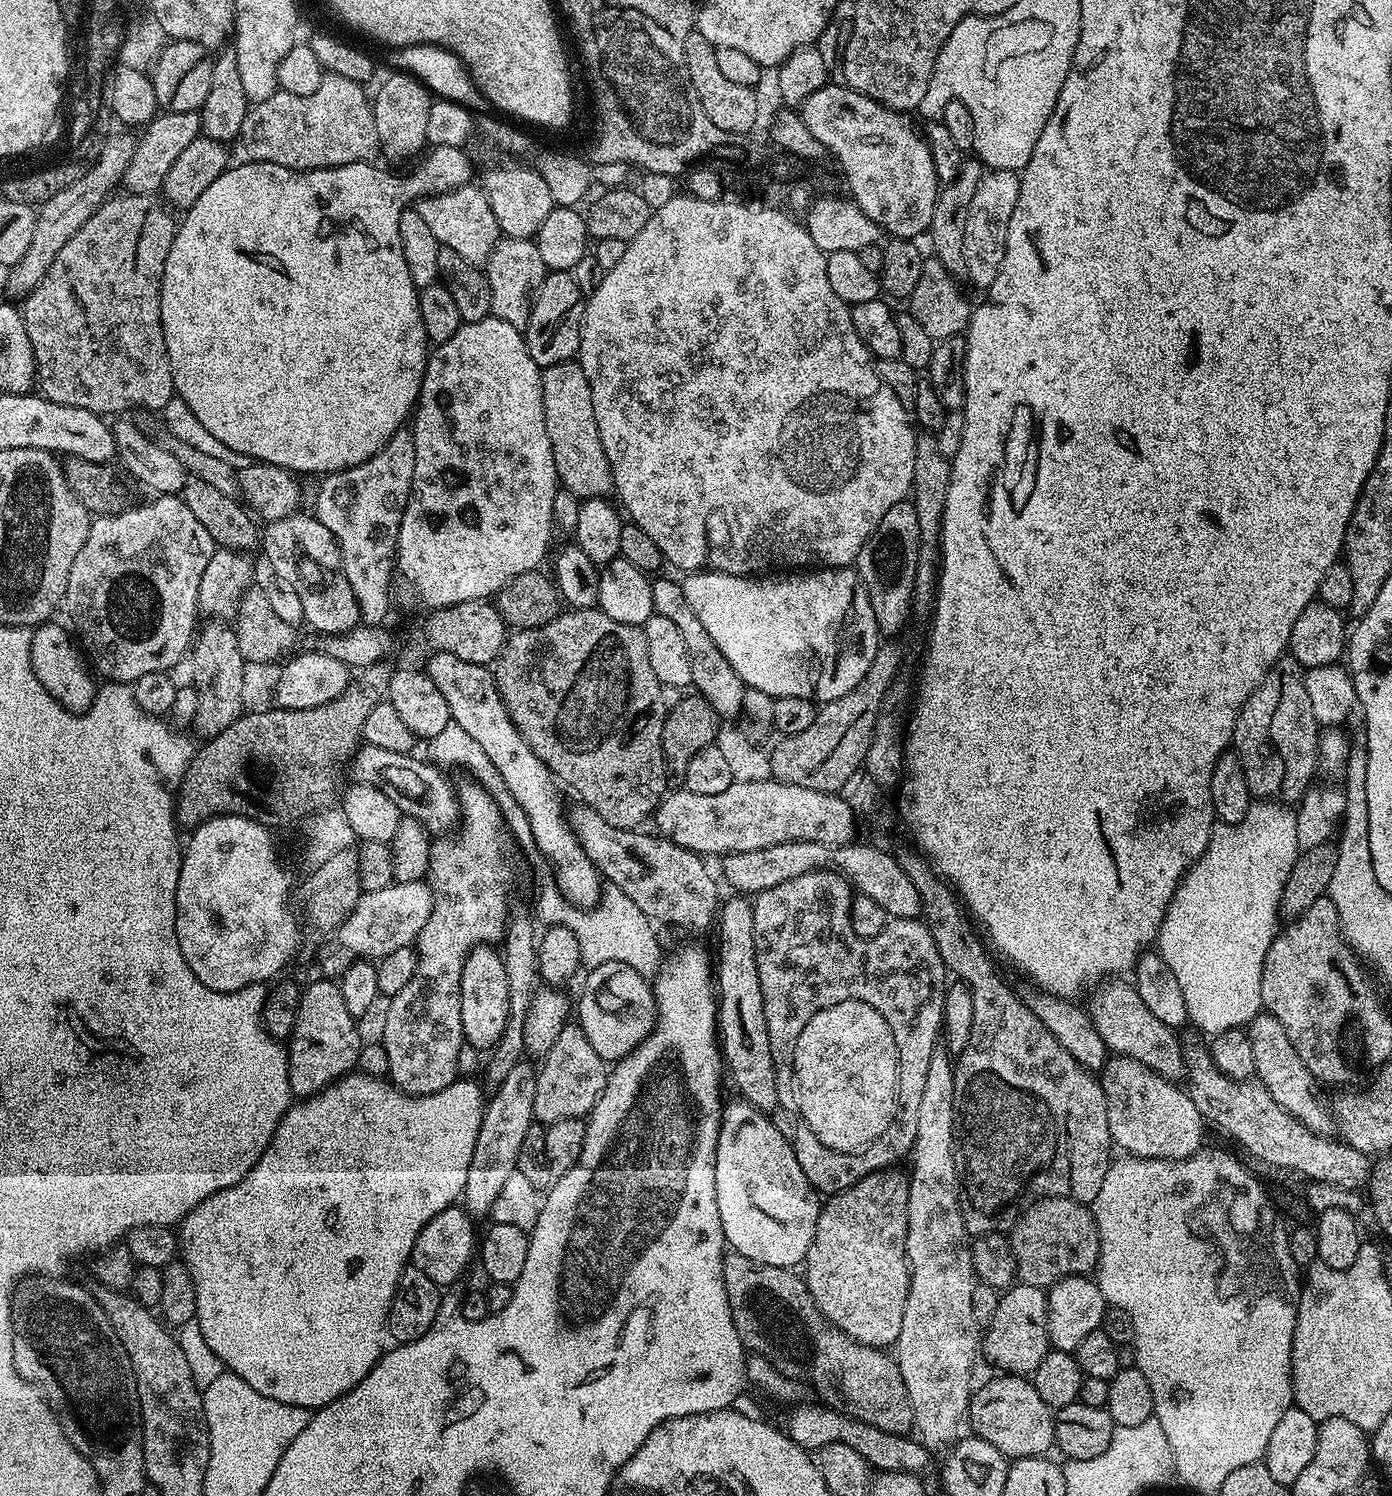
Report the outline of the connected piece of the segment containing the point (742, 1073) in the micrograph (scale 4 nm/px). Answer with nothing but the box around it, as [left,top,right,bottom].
[714,894,778,1114]

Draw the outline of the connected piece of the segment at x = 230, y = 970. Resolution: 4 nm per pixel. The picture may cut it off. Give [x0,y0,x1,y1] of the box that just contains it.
[174,814,300,992]

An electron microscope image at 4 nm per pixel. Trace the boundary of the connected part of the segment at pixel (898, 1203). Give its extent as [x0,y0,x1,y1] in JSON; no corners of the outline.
[802,1170,910,1350]

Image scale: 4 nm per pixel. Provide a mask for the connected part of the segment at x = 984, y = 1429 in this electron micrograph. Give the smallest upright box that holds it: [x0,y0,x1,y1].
[966,1374,1056,1458]

